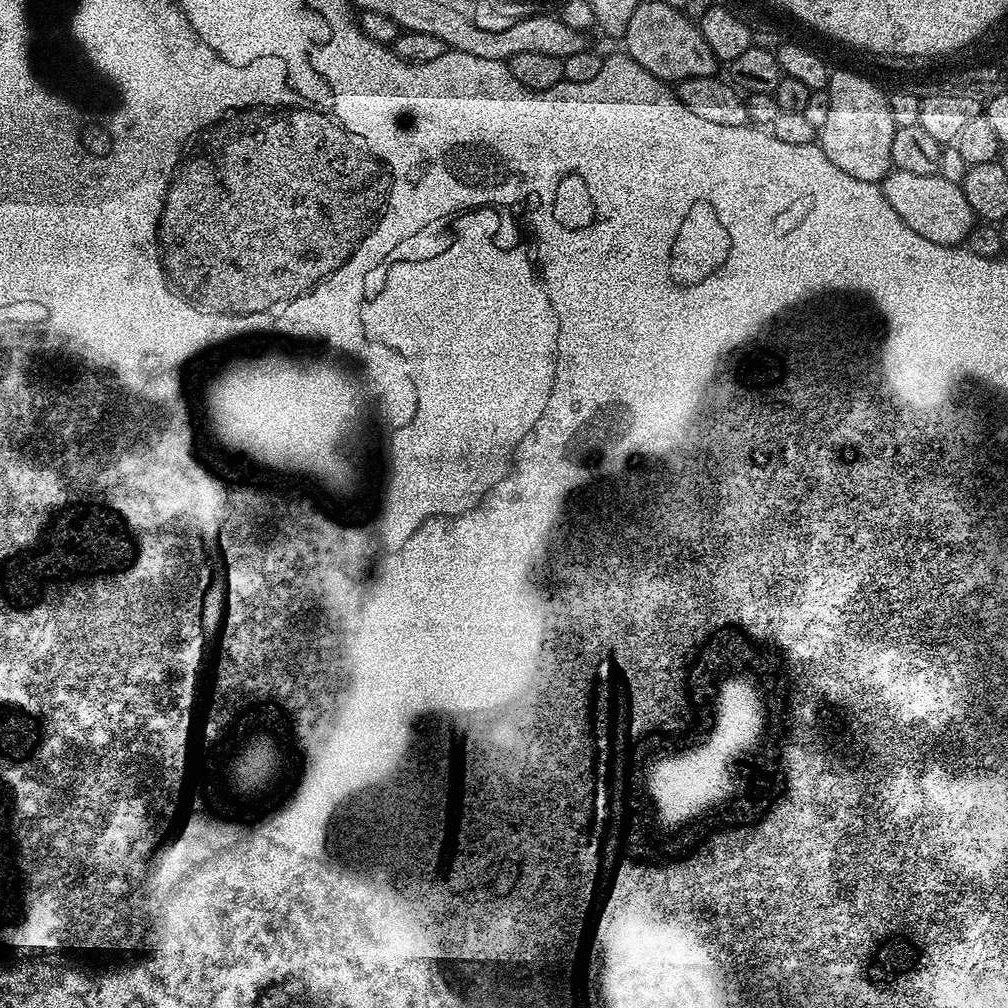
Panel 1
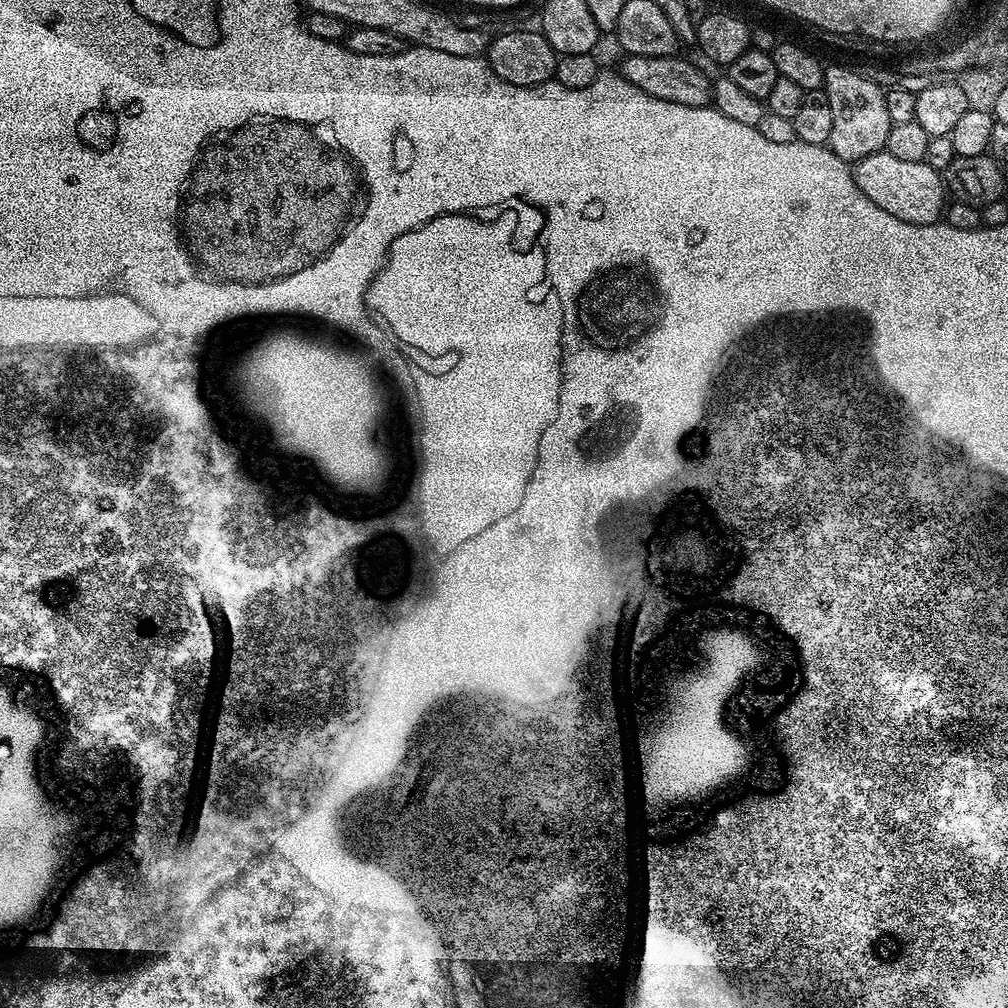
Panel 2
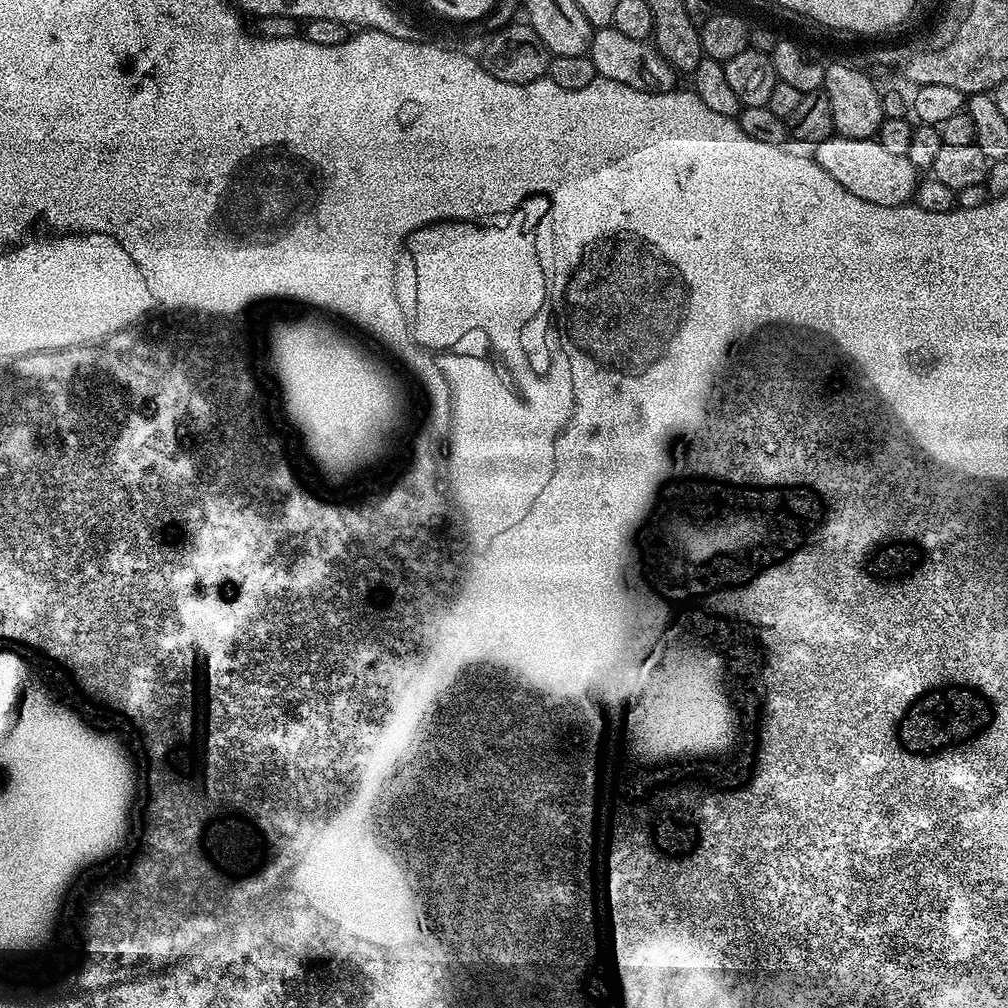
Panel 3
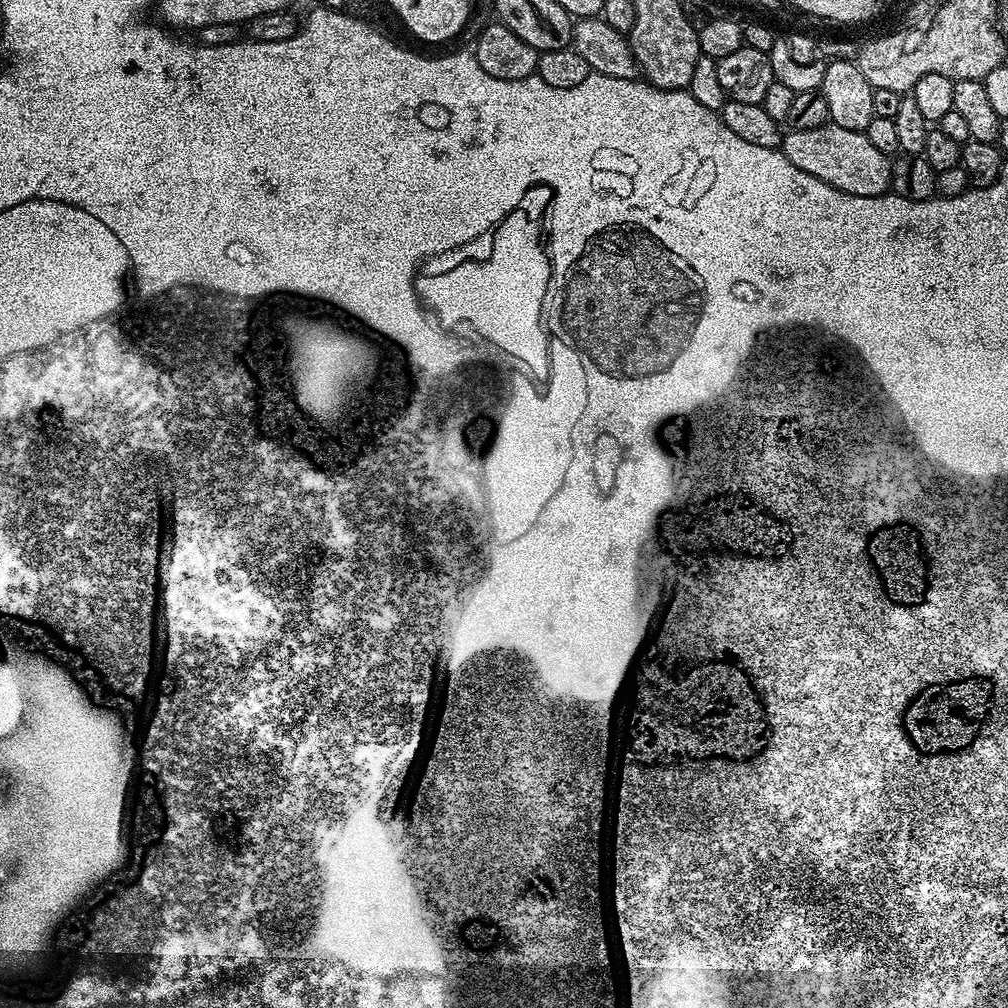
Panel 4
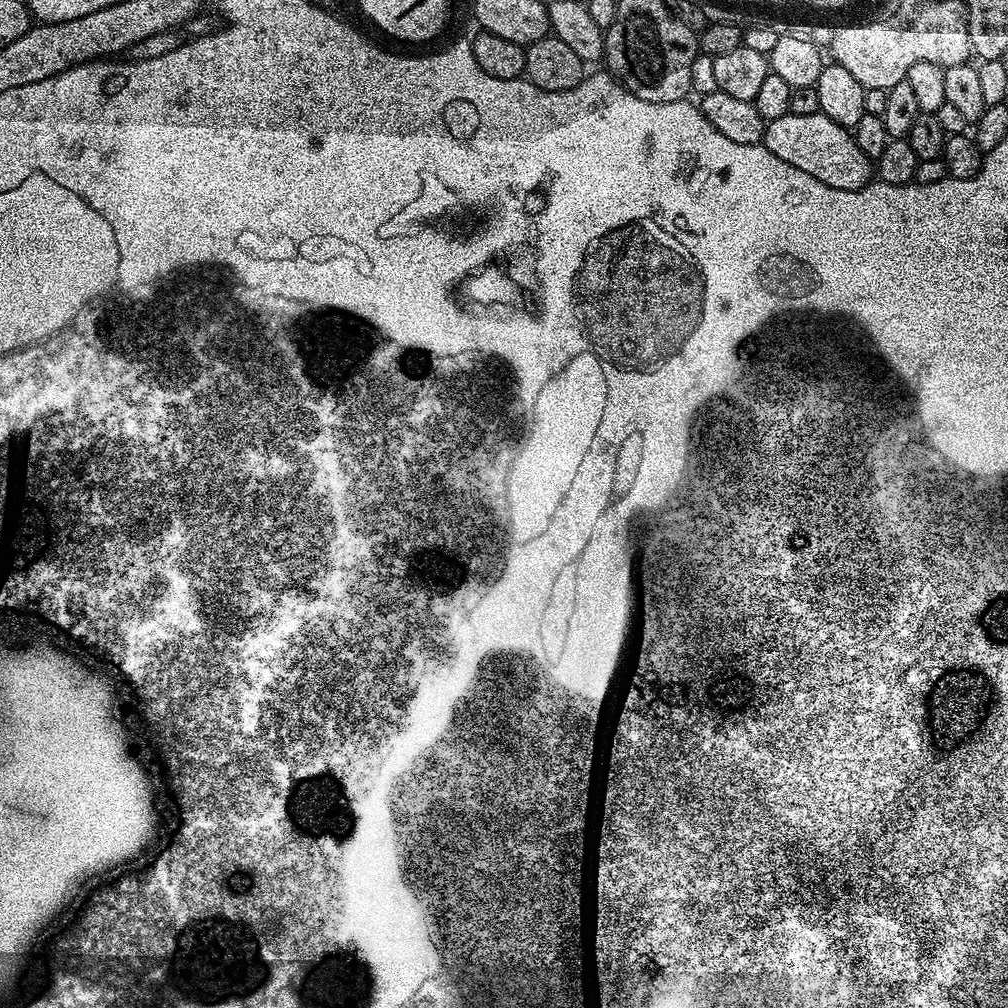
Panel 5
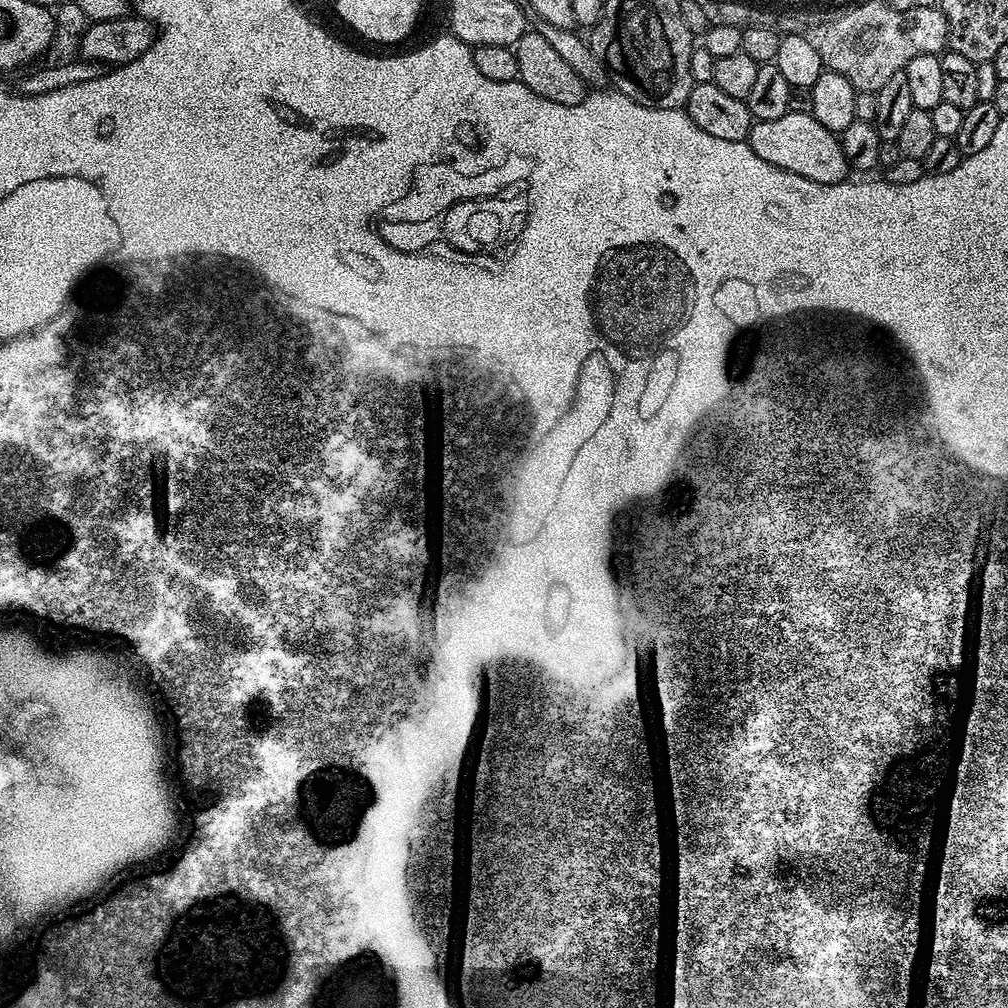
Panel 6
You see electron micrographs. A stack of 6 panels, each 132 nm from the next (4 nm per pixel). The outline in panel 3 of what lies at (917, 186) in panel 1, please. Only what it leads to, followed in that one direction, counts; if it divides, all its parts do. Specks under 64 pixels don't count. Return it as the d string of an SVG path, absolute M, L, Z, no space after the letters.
M833 134L827 140L815 143L814 159L822 170L826 170L826 174L830 174L830 178L834 178L834 182L838 182L838 186L846 186L850 194L866 202L874 202L874 206L898 206L909 203L915 197L918 170L907 156L885 150L879 139L859 140Z

